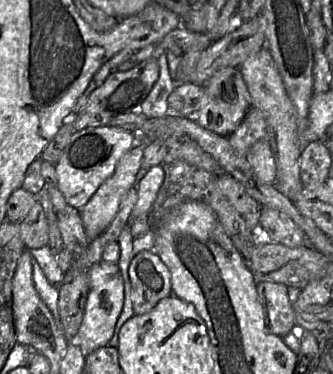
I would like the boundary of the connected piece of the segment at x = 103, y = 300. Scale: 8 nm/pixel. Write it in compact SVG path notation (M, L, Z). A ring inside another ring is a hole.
M104 260L89 268L90 290L84 317L77 335L70 344L78 346L85 357L108 345L124 305L124 282L117 264Z

